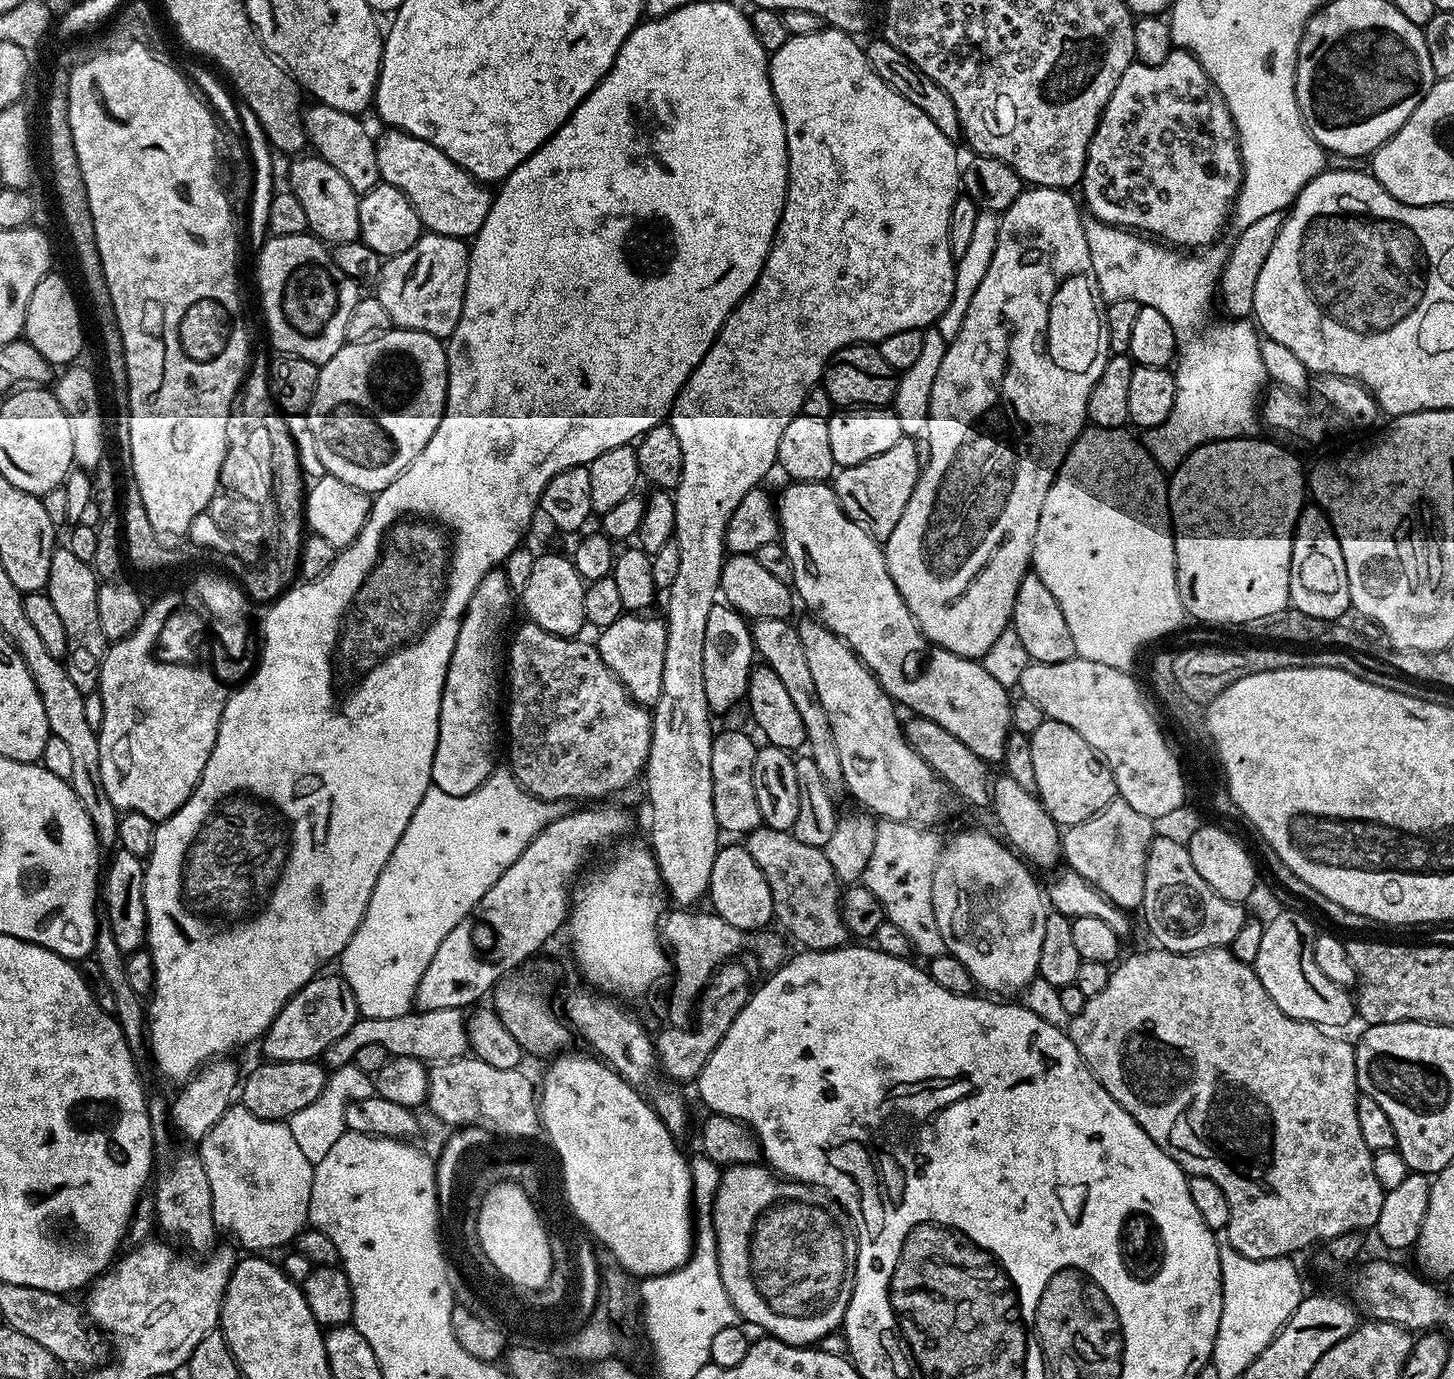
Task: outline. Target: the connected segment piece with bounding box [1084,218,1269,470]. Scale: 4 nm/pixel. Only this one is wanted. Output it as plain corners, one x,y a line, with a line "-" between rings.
1095,218
1085,219
1084,233
1086,246
1090,246
1090,262
1094,262
1094,278
1100,287
1101,297
1108,302
1133,300
1142,306
1154,306
1154,310
1162,310
1166,314
1166,322
1174,326
1178,353
1178,363
1174,368
1176,378
1174,410
1170,410
1170,418
1166,418
1164,424
1149,428
1143,433
1142,443
1152,459
1161,469
1174,470
1195,448
1200,448
1203,444
1211,444
1214,440
1251,437
1255,433
1252,431
1255,430
1256,424
1258,428
1258,405
1269,383
1266,366
1262,364
1261,337
1257,329
1244,318
1228,322
1232,324
1218,325
1213,336
1208,332
1200,333
1208,324
1208,311
1211,310
1212,304
1214,308
1214,301
1218,296
1225,249
1212,246
1199,254
1185,254
1141,233
1127,228
1115,228
1112,224
1104,224

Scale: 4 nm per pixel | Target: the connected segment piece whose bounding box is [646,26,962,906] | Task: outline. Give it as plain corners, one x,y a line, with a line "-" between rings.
831,26
821,27
819,32
811,32
810,34
802,34
801,36
789,35
786,46
782,46
782,50
771,53
768,61
768,73
770,74
770,82
774,90
774,98
778,102
778,110
782,114
782,122
786,130
786,150
788,151
788,193
784,199
784,209
780,215
780,224
776,228
776,236
772,239
772,248
768,252
766,262
762,266
762,270
758,274
758,278
754,282
754,286
740,300
740,305
733,310
726,318
726,322
722,326
722,330
717,334
715,342
710,346
710,350
706,354
706,358
702,358
702,362
698,362
698,366
690,374
690,378
682,386
682,390
678,394
676,401
672,403
672,411
670,413
670,423
674,434
678,434
678,442
682,446
682,478
680,485
674,489
674,499
676,502
676,534
675,541
678,546
678,574
674,577
672,585
666,589
668,596
668,616
666,615
666,623
668,626
668,634
666,636
666,666
662,668
662,694
658,698
658,702
654,706
652,712
652,745
650,746
650,754
646,765
646,780
648,776
648,804
652,807
652,840
650,839
650,847
652,853
656,856
656,861
660,867
660,873
664,879
664,887
667,895
677,900
680,906
696,906
701,899
705,899
708,883
710,882
710,870
714,870
714,858
716,851
722,847
722,829
718,826
718,822
714,818
714,778
710,770
710,754
712,753
712,738
714,735
714,727
712,728
712,720
714,714
708,708
706,702
706,685
704,675
702,674
702,649
706,643
706,618
710,615
710,610
718,603
720,596
720,579
722,578
722,570
724,569
724,561
726,559
726,549
724,547
724,535
726,534
726,526
730,522
730,514
734,514
734,510
738,510
738,502
742,502
742,498
746,498
746,494
750,494
750,490
757,487
761,483
760,479
767,474
771,468
777,467
776,455
778,454
778,442
782,439
786,426
790,426
790,422
795,416
801,415
804,403
806,402
806,394
810,394
810,390
817,387
821,383
824,368
828,365
828,360
843,348
849,348
852,344
870,344
875,345
881,340
890,338
890,334
898,334
898,330
910,330
911,328
927,329
929,326
935,325
939,316
946,310
946,306
950,306
950,298
954,298
954,274
956,273
956,261
952,258
952,247
948,241
948,231
950,230
950,210
954,206
956,197
962,188
962,164
956,161
956,147
953,141
946,138
946,134
942,134
942,130
938,130
938,126
934,126
934,122
930,122
930,118
926,118
926,114
922,114
922,110
918,110
918,106
914,106
914,102
906,102
906,98
902,98
902,94
898,94
898,90
894,90
890,86
886,86
886,82
882,82
882,78
878,78
878,74
874,74
874,70
870,66
865,49
855,44
853,37
847,32
841,32
839,28

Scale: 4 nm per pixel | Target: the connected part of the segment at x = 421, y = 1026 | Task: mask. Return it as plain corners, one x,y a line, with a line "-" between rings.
458,1008
450,1010
430,1010
421,1012
413,1010
402,1014
402,1018
366,1018
361,1016
334,1042
322,1057
323,1063
329,1069
346,1066
353,1063
362,1050
362,1046
383,1046
389,1057
418,1058
425,1062
456,1060
469,1051
468,1021
465,1013

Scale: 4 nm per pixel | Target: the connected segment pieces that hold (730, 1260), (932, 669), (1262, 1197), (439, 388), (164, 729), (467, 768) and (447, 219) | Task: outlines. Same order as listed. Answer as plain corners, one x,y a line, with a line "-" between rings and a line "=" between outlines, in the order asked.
763,1163
737,1164
728,1166
720,1173
720,1184
716,1188
716,1197
712,1207
712,1225
716,1231
718,1242
718,1262
722,1274
722,1286
726,1286
726,1294
736,1307
737,1317
741,1321
749,1320
760,1328
765,1328
769,1337
797,1346
815,1345
823,1336
837,1331
844,1323
846,1306
850,1302
850,1294
856,1277
856,1237
843,1206
832,1199
822,1188
812,1184
803,1184
797,1180
785,1180
=
785,483
784,493
775,497
776,518
780,521
782,543
794,566
795,595
809,608
811,615
825,624
840,640
846,641
855,650
860,661
870,669
874,678
886,690
897,705
913,708
913,713
933,720
942,730
954,734
962,746
970,746
978,758
985,762
1003,761
1008,733
1013,731
1012,701
1009,689
1004,688
987,671
979,659
959,656
945,648
933,647
924,664
924,648
929,642
920,632
916,620
910,614
890,570
886,570
886,558
881,541
876,540
862,526
855,524
842,510
831,483
801,484
=
1152,946
1149,952
1136,952
1133,956
1127,956
1125,955
1112,968
1106,987
1099,994
1087,997
1082,1012
1069,1019
1066,1025
1068,1037
1074,1042
1078,1054
1087,1062
1089,1070
1096,1075
1098,1083
1108,1091
1110,1098
1114,1098
1114,1102
1118,1102
1118,1106
1122,1106
1131,1114
1134,1122
1138,1122
1142,1126
1142,1130
1146,1130
1146,1134
1150,1134
1150,1138
1156,1145
1168,1156
1171,1156
1185,1174
1188,1176
1205,1176
1214,1182
1218,1182
1218,1186
1222,1186
1222,1190
1226,1194
1226,1202
1230,1202
1230,1222
1226,1229
1226,1235
1228,1235
1226,1236
1227,1243
1232,1244
1234,1250
1238,1250
1238,1254
1242,1254
1246,1258
1265,1260
1266,1258
1278,1258
1279,1256
1291,1257
1293,1254
1296,1254
1292,1252
1300,1252
1303,1248
1310,1247
1311,1244
1318,1243
1317,1245
1319,1245
1321,1242
1333,1240
1342,1234
1346,1234
1347,1231
1375,1229
1378,1222
1378,1214
1382,1214
1382,1202
1384,1201
1386,1190
1380,1185
1378,1178
1374,1174
1374,1162
1372,1161
1374,1153
1366,1146
1366,1141
1362,1139
1362,1130
1358,1127
1355,1047
1351,1043
1347,1044
1346,1041
1339,1040
1336,1037
1339,1035
1321,1028
1318,1024
1302,1022
1301,1020
1290,1018
1290,1014
1282,1014
1282,1010
1278,1010
1278,1006
1274,1006
1274,998
1270,998
1270,994
1266,994
1266,986
1262,986
1255,967
1236,958
1227,947
1207,948
1201,952
1171,952
1168,948
=
393,327
391,332
382,334
382,338
374,338
374,342
358,342
357,344
345,342
338,350
338,354
334,354
334,358
319,365
319,369
318,386
312,399
312,406
306,415
310,422
310,430
314,434
314,442
318,446
318,458
322,458
325,473
334,478
342,478
342,482
369,494
382,491
408,469
410,462
414,462
414,458
418,458
426,442
430,442
434,430
438,430
438,422
444,417
444,404
448,401
448,353
445,345
437,337
425,332
=
159,602
149,603
137,628
124,640
115,641
105,652
98,685
104,707
98,733
102,790
106,790
106,798
110,798
117,812
146,814
146,818
154,822
170,818
195,790
216,745
224,704
230,695
227,687
216,688
216,680
212,680
212,676
204,676
204,672
188,672
188,668
160,668
156,665
154,649
160,638
160,619
162,606
=
493,570
482,578
470,606
464,611
460,623
458,642
454,644
454,654
450,656
450,666
446,670
446,682
442,690
440,717
438,718
438,746
434,750
432,767
432,787
442,790
442,794
465,796
474,794
491,772
497,771
496,743
502,740
502,728
496,725
496,715
502,712
502,653
506,648
504,627
512,620
512,587
506,582
502,570
=
388,128
376,140
376,153
381,181
400,188
402,194
410,198
421,225
428,232
437,232
440,236
472,238
482,222
486,222
493,193
487,192
484,189
487,187
481,181
446,158
438,146
430,146
430,142
422,142
422,138
414,138
399,128

